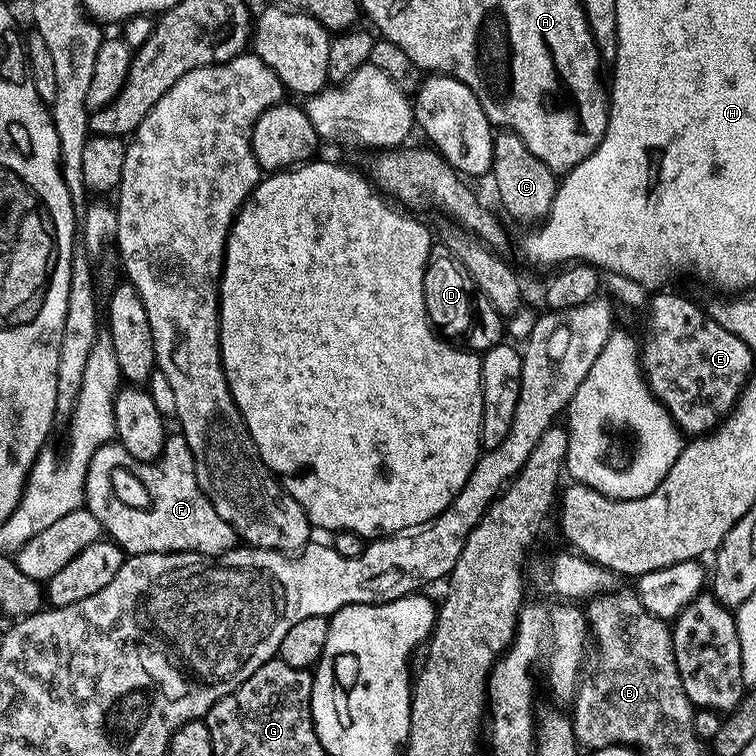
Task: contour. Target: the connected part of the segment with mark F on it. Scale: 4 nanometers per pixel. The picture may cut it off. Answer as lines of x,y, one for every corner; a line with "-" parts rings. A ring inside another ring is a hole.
183,434
169,435
162,454
151,464
135,460
118,442
109,442
94,450
94,458
86,470
84,507
98,518
101,529
128,556
151,552
197,552
203,556
219,557
237,547
238,537
230,522
214,510
206,494
198,486
194,454
-
116,468
125,468
140,479
152,499
152,508
131,508
116,493
112,475

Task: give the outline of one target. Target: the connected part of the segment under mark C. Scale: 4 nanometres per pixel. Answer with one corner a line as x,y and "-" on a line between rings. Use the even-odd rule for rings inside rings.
507,130
495,133
492,141
492,171
490,180
496,183
496,192
500,195
500,204
516,220
532,226
543,221
556,197
558,176
530,150
526,150
526,142
518,138
518,134

